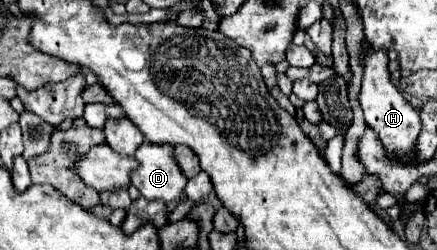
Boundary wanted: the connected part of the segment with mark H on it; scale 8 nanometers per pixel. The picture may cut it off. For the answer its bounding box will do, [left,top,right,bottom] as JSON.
[359,44,421,164]

